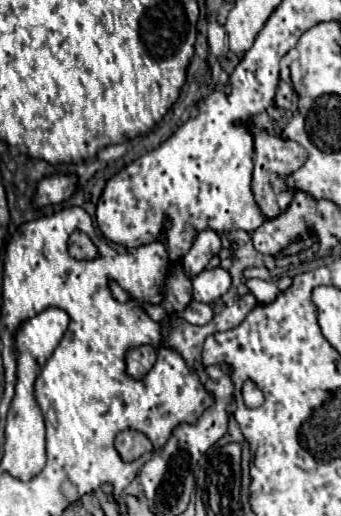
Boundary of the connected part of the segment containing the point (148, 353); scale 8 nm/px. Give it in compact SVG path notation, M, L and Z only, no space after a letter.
M139 346L127 352L127 374L133 378L143 378L153 367L157 350L152 346Z

